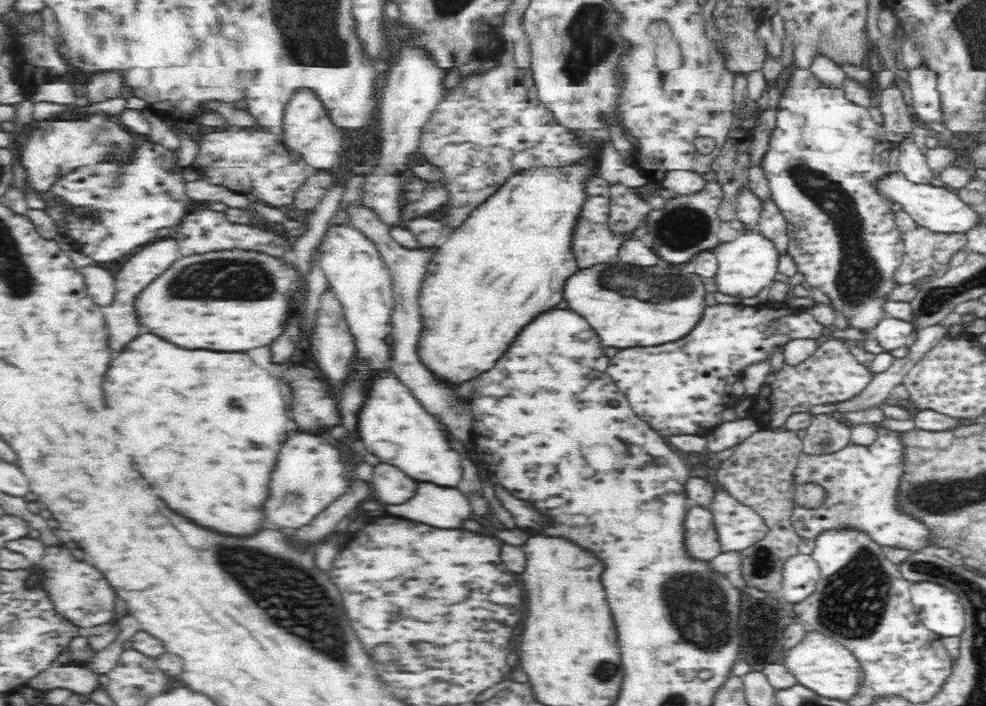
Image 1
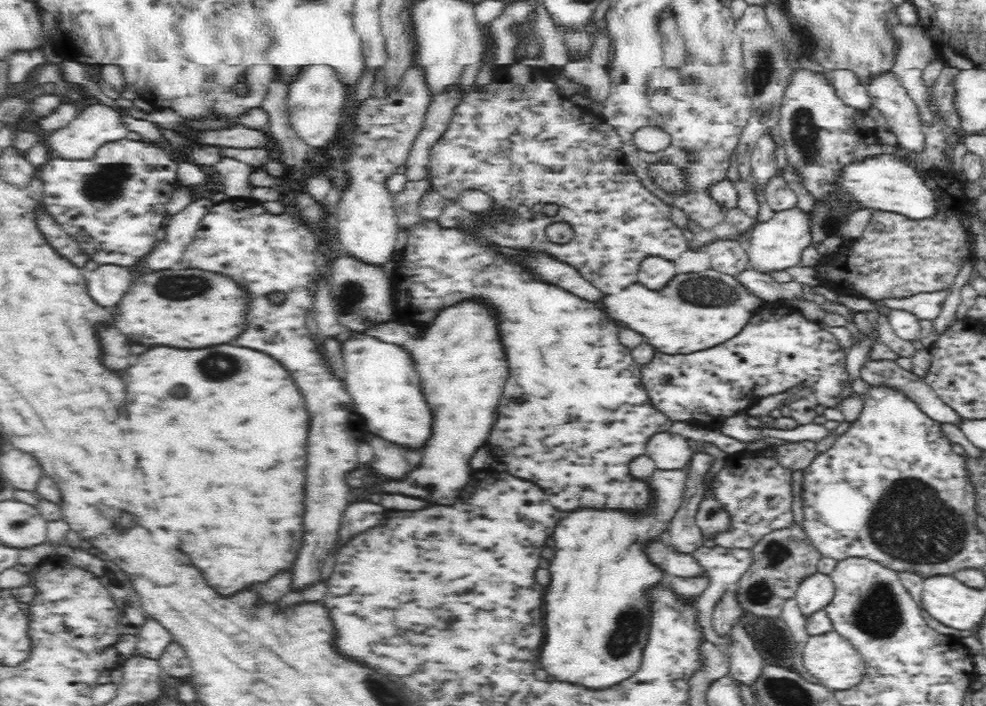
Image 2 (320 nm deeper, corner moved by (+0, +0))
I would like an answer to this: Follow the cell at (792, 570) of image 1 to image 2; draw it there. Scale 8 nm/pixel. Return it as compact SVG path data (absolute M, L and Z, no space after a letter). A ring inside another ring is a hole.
M820 571L805 576L795 588L793 598L804 616L823 609L833 597L833 582L829 575Z

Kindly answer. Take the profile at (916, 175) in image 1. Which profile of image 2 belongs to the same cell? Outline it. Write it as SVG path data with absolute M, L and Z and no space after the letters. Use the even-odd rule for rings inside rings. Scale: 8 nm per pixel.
M892 72L874 77L867 85L874 106L884 116L889 130L897 138L897 144L906 148L908 153L922 154L926 150L924 126L907 90Z

